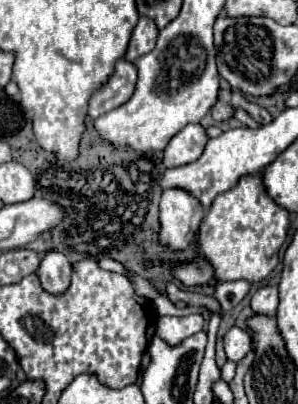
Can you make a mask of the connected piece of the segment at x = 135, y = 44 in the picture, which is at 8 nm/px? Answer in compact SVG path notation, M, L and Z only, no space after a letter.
M139 17L139 23L137 23L135 29L133 29L133 35L131 35L131 41L129 41L125 59L127 59L129 63L133 63L133 61L137 61L141 55L149 53L149 51L155 47L157 33L159 33L159 29L155 27L155 23L153 23L151 19Z

